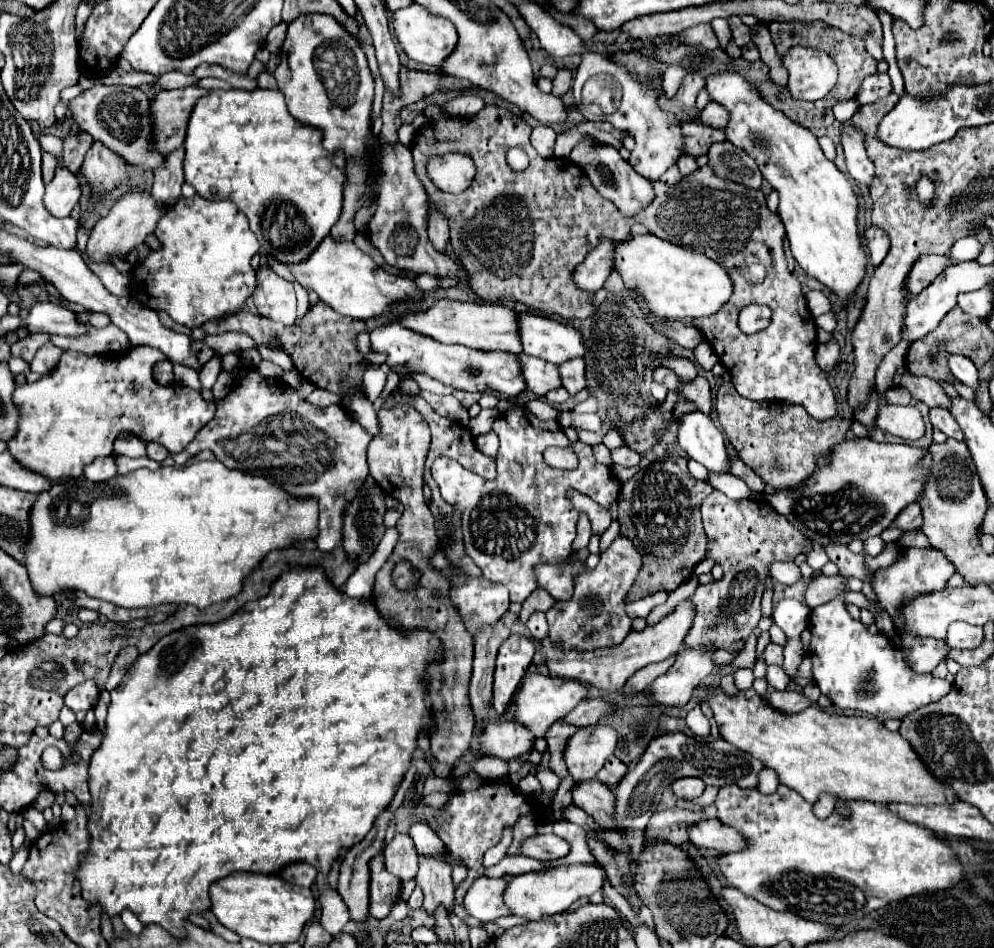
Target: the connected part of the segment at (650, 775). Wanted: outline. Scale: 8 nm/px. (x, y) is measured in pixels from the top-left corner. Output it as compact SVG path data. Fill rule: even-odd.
M682 732L676 734L662 734L650 740L644 756L640 762L628 770L628 774L618 782L614 788L614 812L612 820L618 828L604 830L598 834L600 842L606 844L612 852L622 854L630 860L630 868L634 870L638 866L638 856L644 852L644 828L648 826L650 816L656 812L656 802L660 800L660 794L666 786L670 786L674 780L684 776L698 776L708 786L726 786L736 784L742 788L756 788L756 774L762 770L762 762L756 758L750 758L750 754L742 754L740 750L734 750L726 740L718 738L714 742L698 740L692 736L686 736Z

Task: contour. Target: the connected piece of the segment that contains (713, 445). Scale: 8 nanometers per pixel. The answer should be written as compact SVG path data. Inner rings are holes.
M688 412L678 420L678 446L708 470L728 472L724 436L706 414Z

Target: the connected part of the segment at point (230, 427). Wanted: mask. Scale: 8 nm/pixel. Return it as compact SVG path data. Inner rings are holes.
M248 368L240 384L216 402L216 416L178 454L176 464L184 464L200 450L212 450L228 468L262 476L294 498L314 498L320 506L316 544L322 552L342 542L344 510L356 498L368 478L366 446L372 436L340 404L326 408L312 406L280 380L264 378L258 368Z

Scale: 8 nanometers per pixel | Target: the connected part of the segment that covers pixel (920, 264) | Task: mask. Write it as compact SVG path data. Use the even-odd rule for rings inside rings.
M934 254L920 256L906 276L906 292L910 296L922 292L948 266L950 266L950 260L946 256L934 256Z

